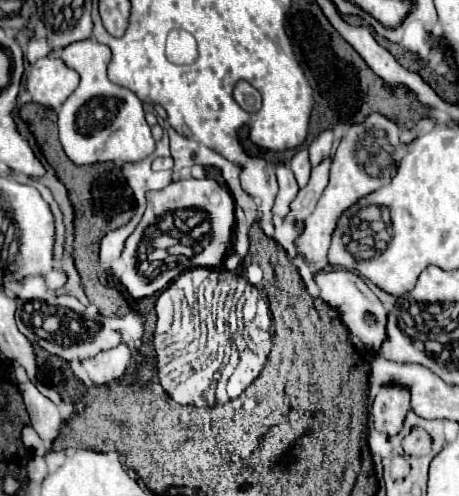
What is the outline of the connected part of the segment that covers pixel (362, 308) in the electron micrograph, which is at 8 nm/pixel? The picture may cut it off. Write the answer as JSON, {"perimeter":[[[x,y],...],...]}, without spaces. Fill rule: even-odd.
{"perimeter":[[[330,269],[330,271],[318,271],[316,273],[316,285],[320,289],[320,297],[324,303],[328,303],[340,317],[342,325],[348,329],[350,335],[354,335],[360,345],[366,351],[372,351],[374,355],[380,353],[382,343],[386,341],[386,321],[388,321],[388,311],[386,307],[378,301],[378,297],[368,289],[368,285],[352,271],[344,269]]]}

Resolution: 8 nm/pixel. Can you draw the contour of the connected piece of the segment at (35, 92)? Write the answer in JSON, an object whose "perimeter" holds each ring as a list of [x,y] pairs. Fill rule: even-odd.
{"perimeter":[[[54,55],[36,61],[26,79],[26,89],[32,95],[32,101],[50,109],[58,109],[76,87],[78,73]]]}

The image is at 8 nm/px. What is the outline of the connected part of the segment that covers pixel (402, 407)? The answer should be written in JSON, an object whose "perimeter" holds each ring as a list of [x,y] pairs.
{"perimeter":[[[374,387],[372,393],[374,393],[374,401],[370,407],[372,427],[378,433],[386,433],[388,437],[400,433],[400,429],[404,425],[404,417],[410,411],[410,393],[404,387]]]}

